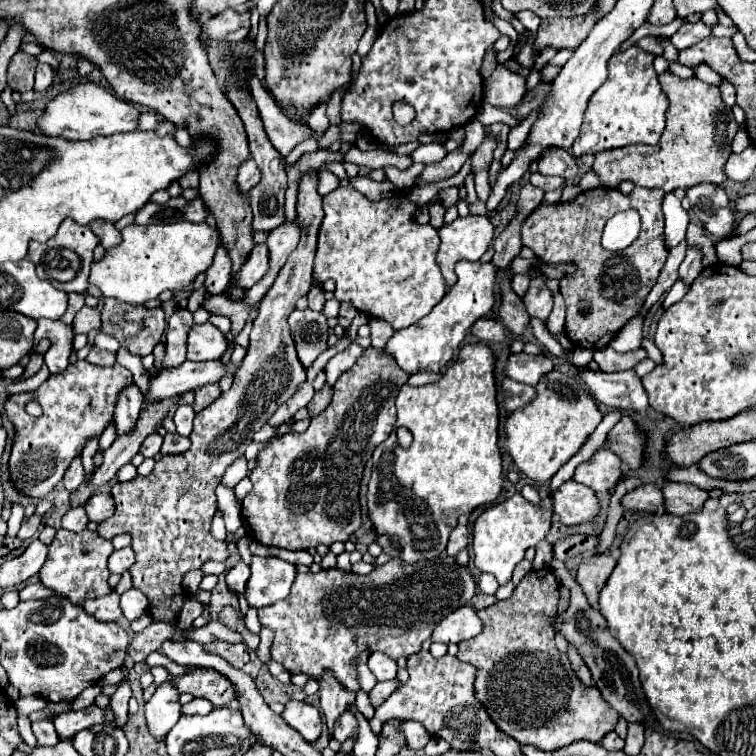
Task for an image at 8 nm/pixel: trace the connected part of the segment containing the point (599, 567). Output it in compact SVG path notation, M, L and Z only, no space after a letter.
M594 554L594 556L588 556L578 566L576 582L582 586L588 602L594 608L598 608L598 592L606 584L606 580L612 574L614 566L616 566L616 560L610 554Z

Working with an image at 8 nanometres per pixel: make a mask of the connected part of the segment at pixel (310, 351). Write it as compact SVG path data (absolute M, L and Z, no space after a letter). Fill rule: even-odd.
M294 310L288 318L296 352L304 368L310 368L310 364L328 348L328 324L326 318L320 312L312 310Z

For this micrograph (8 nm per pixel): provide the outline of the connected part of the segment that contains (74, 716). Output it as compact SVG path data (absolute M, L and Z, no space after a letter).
M90 706L86 710L78 710L78 712L62 712L58 716L52 718L56 732L60 732L62 740L72 738L76 732L96 726L96 724L114 724L114 716L112 712L102 712L98 706Z

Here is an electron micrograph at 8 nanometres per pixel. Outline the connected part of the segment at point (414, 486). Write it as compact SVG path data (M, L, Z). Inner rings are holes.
M466 344L460 348L458 358L454 360L454 364L444 372L444 376L438 382L426 384L426 386L402 386L398 396L396 396L396 408L398 408L398 420L396 426L406 426L414 440L410 444L408 450L402 450L396 442L396 436L390 436L386 442L382 442L374 454L372 454L372 478L368 482L368 518L374 524L376 530L376 542L382 546L384 554L388 554L390 558L400 558L406 564L416 564L418 560L432 560L438 558L444 550L446 550L446 542L448 542L448 534L452 532L452 528L458 524L458 518L462 514L470 514L476 506L494 502L502 490L502 458L500 458L500 450L498 450L498 404L496 404L496 386L494 386L494 354L488 348L488 344Z

